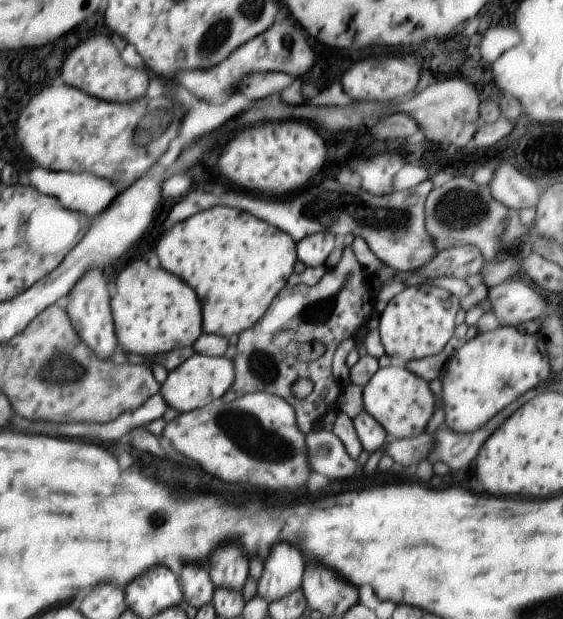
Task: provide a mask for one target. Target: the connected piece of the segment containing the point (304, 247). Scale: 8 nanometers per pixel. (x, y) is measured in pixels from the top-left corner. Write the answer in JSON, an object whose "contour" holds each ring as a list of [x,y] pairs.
{"contour":[[[331,230],[321,231],[298,241],[297,258],[304,267],[317,267],[324,264],[339,239]]]}

